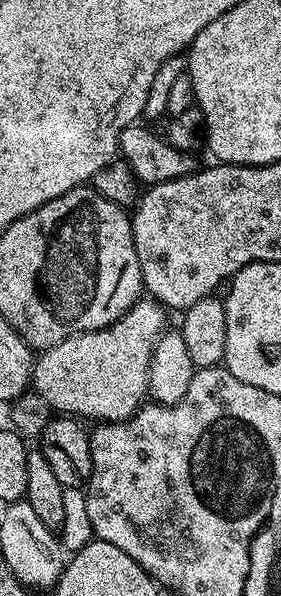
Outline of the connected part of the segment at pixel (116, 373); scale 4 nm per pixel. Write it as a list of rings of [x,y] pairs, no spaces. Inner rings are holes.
[[[140,298],[133,304],[132,307],[116,322],[112,322],[110,327],[101,328],[100,330],[92,330],[91,332],[82,332],[79,336],[70,336],[64,342],[60,342],[56,346],[45,349],[34,361],[34,375],[32,377],[32,391],[40,394],[40,398],[44,398],[44,402],[48,402],[48,406],[58,414],[65,414],[75,418],[83,418],[87,416],[93,422],[117,422],[119,420],[126,420],[133,416],[139,408],[142,407],[144,401],[148,396],[148,366],[152,358],[152,350],[158,345],[159,338],[162,333],[167,331],[168,324],[166,324],[166,316],[168,316],[167,309],[163,308],[157,300],[153,298]]]

